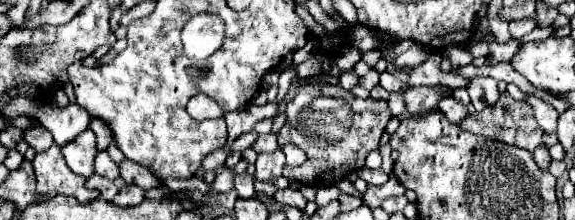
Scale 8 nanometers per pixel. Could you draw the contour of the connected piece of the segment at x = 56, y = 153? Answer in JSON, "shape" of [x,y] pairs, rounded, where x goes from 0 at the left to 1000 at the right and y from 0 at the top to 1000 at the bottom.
{"shape":[[[94,650],[83,686],[77,695],[63,695],[59,732],[59,777],[63,777],[63,868],[70,886],[83,886],[83,877],[111,877],[111,886],[125,886],[132,905],[139,905],[139,923],[153,923],[163,914],[174,877],[170,868],[157,868],[146,850],[150,805],[132,795],[111,732],[111,705],[104,686],[104,668]]]}

